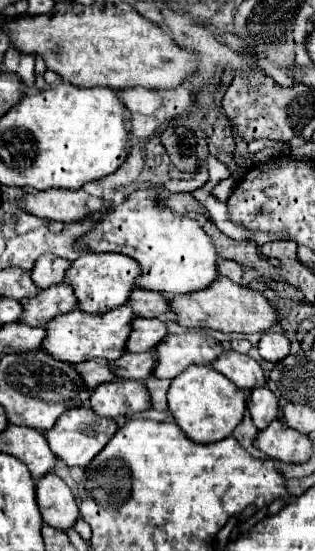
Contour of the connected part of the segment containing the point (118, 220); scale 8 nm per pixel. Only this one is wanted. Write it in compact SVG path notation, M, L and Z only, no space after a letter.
M154 188L128 194L122 204L112 206L110 212L106 212L106 216L96 222L76 246L90 252L118 252L130 256L142 268L142 276L138 276L136 286L162 292L166 296L198 292L210 286L218 276L218 254L214 250L212 238L206 236L194 218L178 216L170 208L162 206Z

